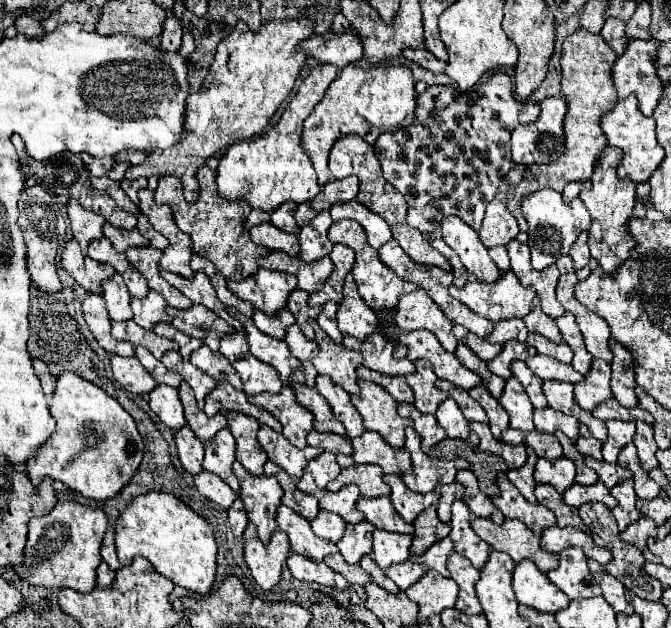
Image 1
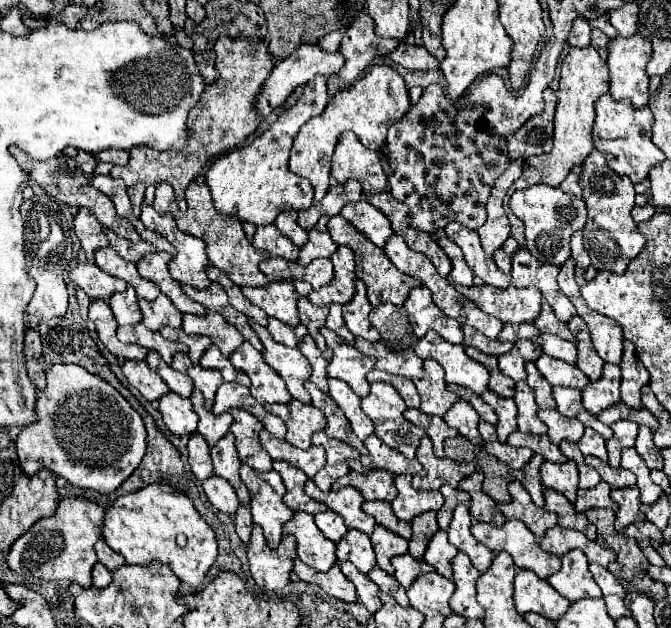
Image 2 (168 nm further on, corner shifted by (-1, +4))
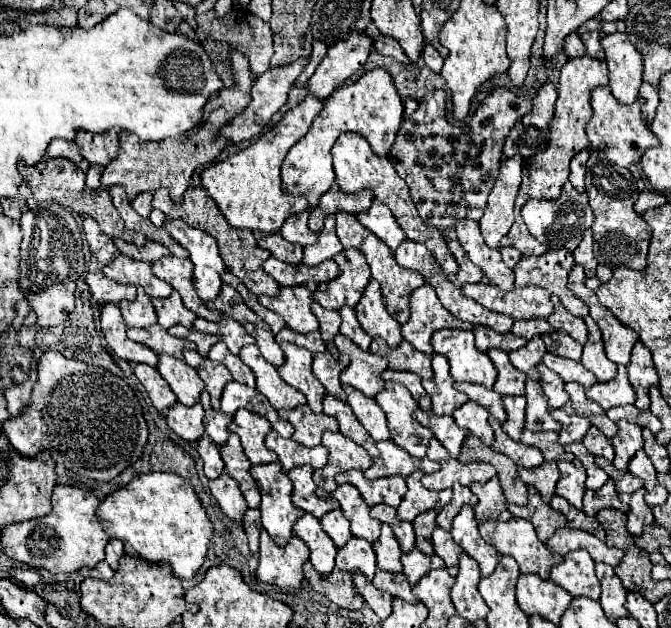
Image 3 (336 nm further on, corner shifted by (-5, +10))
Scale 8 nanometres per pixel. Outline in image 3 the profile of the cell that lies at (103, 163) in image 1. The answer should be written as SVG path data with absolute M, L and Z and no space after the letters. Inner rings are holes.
M53 140L53 142L49 144L49 148L47 148L47 156L49 156L49 158L57 158L57 156L69 158L69 160L73 160L77 166L81 166L83 170L89 168L89 166L85 164L85 160L81 160L81 156L79 156L79 152L77 152L77 144L67 142L67 140Z

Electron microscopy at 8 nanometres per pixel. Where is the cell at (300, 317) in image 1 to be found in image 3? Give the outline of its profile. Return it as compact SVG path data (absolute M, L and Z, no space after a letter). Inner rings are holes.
M313 302L311 308L313 308L313 314L315 314L317 320L319 320L321 338L325 340L325 344L333 344L333 336L339 332L339 326L341 326L341 316L339 316L339 312L337 312L337 310L323 308L323 306L319 306L317 302Z

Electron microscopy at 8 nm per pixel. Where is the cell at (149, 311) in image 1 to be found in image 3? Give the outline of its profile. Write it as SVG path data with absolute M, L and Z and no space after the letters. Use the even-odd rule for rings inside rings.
M171 292L171 296L167 298L151 298L151 302L157 312L157 322L163 328L169 328L173 324L183 324L185 328L191 328L193 320L197 318L197 314L183 306L181 296L177 296L177 292Z

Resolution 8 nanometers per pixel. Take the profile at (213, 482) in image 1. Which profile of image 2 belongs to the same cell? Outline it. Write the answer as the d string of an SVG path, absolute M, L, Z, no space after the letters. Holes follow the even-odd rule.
M211 476L203 482L203 490L209 498L209 502L225 512L225 514L235 514L237 512L237 506L239 506L239 500L237 500L237 494L233 490L233 486L221 478L221 476Z

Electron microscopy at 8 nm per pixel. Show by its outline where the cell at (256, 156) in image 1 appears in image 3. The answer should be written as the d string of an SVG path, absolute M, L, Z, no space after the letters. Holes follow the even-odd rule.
M307 94L301 104L283 114L283 118L255 144L225 158L223 162L207 166L201 172L201 186L215 200L229 224L233 224L235 228L261 230L265 234L271 234L281 230L281 224L287 216L299 214L309 208L305 196L289 196L289 192L281 188L281 162L287 156L289 148L307 134L313 118L321 112L321 108L323 100Z

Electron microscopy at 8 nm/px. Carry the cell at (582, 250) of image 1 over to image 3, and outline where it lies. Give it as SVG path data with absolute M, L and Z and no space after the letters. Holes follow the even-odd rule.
M591 230L585 232L579 248L573 252L573 258L577 264L581 264L585 268L587 276L595 276L595 268L597 268L597 258L593 256L593 238L591 238Z

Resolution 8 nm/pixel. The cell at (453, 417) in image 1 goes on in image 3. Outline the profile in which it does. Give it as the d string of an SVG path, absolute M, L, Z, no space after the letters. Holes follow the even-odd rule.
M471 400L453 412L453 420L459 428L469 430L471 434L479 436L489 446L493 442L493 430L487 424L487 418L489 418L489 412Z

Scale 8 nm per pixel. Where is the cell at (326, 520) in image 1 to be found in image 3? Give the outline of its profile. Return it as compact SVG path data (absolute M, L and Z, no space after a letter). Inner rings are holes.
M337 508L333 512L327 512L323 518L321 518L321 526L323 530L331 536L331 540L341 548L345 546L345 542L353 536L351 530L349 530L349 520L345 520L343 512Z

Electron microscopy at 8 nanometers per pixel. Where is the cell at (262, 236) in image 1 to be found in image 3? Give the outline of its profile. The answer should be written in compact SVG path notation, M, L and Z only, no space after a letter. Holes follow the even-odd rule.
M275 232L273 236L263 236L259 240L259 246L269 250L273 256L277 256L279 260L287 262L287 264L299 264L301 262L301 254L303 254L303 248L299 244L291 244L287 242L279 232Z

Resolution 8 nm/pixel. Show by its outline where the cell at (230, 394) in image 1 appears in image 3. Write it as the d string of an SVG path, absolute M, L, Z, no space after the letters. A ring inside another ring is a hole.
M229 382L221 396L221 410L227 414L235 414L239 408L247 408L251 412L265 416L271 422L273 430L279 432L279 436L291 438L293 426L277 416L277 410L273 410L273 406L265 400L265 396L261 396L261 392L239 382Z

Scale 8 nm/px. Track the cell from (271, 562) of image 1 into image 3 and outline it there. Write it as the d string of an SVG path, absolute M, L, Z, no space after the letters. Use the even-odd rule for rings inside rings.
M261 532L257 580L277 584L281 588L299 588L303 580L303 562L309 558L309 548L297 536L291 536L287 546L277 546L269 534Z

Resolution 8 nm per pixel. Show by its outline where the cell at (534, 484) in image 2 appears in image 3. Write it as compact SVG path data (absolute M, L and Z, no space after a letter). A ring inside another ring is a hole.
M543 462L537 468L519 468L519 476L525 484L535 486L541 492L545 504L549 504L551 496L555 494L555 484L559 480L559 470L555 462Z

